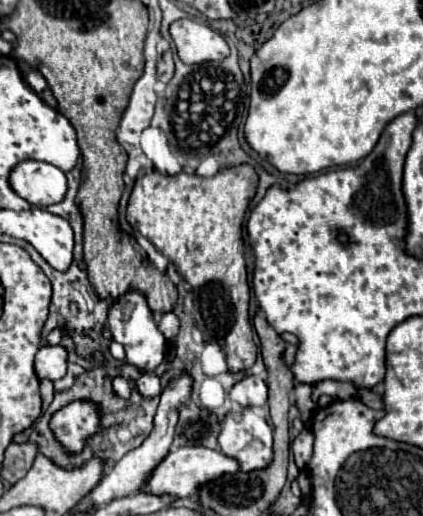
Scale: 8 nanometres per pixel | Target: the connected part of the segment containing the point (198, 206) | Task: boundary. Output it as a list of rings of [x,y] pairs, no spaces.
[[[250,164],[222,168],[210,178],[200,178],[196,172],[170,176],[152,170],[136,178],[136,194],[132,190],[128,202],[130,226],[140,230],[166,258],[172,258],[196,292],[192,310],[196,326],[204,342],[216,340],[224,346],[232,372],[250,368],[258,356],[248,314],[250,286],[242,236],[242,220],[256,194],[256,186],[258,174]]]

